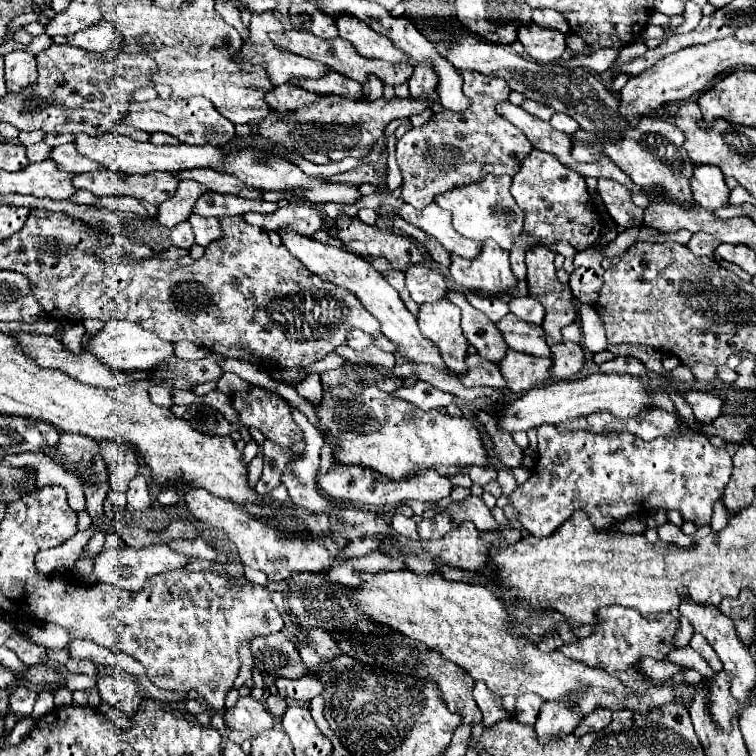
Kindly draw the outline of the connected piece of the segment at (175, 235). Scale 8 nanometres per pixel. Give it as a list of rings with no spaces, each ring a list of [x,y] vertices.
[[[182,222],[180,226],[176,226],[172,230],[172,236],[170,238],[172,238],[174,246],[184,248],[184,250],[190,250],[190,246],[194,244],[194,234],[192,234],[192,228],[190,228],[188,222]]]

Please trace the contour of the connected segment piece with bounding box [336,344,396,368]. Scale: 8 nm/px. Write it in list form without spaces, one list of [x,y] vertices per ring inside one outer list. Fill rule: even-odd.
[[[344,344],[344,346],[336,348],[336,354],[346,358],[348,362],[372,362],[372,364],[380,364],[380,366],[388,366],[388,368],[392,368],[396,364],[396,356],[394,354],[382,352],[376,346],[368,346],[366,350],[356,352],[356,350],[352,350],[350,346]]]

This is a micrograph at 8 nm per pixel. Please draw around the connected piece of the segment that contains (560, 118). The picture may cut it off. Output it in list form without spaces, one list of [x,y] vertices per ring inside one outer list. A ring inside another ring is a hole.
[[[556,114],[556,116],[550,120],[550,124],[552,124],[556,130],[566,132],[566,134],[574,134],[574,132],[580,128],[580,126],[576,126],[574,118],[568,118],[568,114]]]

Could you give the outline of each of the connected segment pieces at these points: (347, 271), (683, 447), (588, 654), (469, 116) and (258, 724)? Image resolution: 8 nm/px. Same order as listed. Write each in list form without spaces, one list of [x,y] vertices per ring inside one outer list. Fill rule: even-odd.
[[[278,232],[282,236],[282,244],[310,270],[314,272],[316,276],[324,278],[326,282],[332,282],[336,286],[342,286],[346,290],[350,290],[360,302],[364,308],[368,308],[368,312],[378,318],[380,322],[380,332],[398,346],[398,354],[402,354],[404,358],[408,358],[410,362],[422,362],[422,364],[432,364],[434,368],[438,370],[446,370],[446,372],[452,372],[448,370],[446,366],[442,366],[442,358],[436,350],[436,346],[424,338],[418,330],[418,324],[416,324],[416,318],[408,312],[408,308],[404,306],[404,302],[400,300],[398,292],[386,282],[386,278],[370,264],[366,262],[364,258],[356,256],[354,252],[348,252],[348,250],[342,250],[342,248],[336,248],[336,246],[326,246],[322,242],[316,242],[308,236],[300,236],[296,232]]]
[[[554,426],[538,428],[538,460],[532,470],[532,476],[520,484],[512,494],[510,502],[520,512],[522,526],[534,536],[552,534],[564,520],[576,510],[584,510],[592,524],[600,530],[614,526],[630,514],[654,510],[654,508],[676,508],[682,512],[684,520],[694,522],[698,528],[710,524],[712,506],[728,484],[732,474],[732,456],[726,448],[714,448],[708,438],[702,438],[682,428],[680,436],[662,436],[652,442],[644,442],[628,432],[620,434],[590,434],[590,432],[568,432],[562,434]]]
[[[606,606],[598,614],[600,614],[600,626],[594,626],[594,632],[590,636],[560,646],[560,652],[572,660],[584,662],[594,668],[600,664],[606,668],[608,674],[618,676],[636,692],[644,692],[646,688],[644,678],[640,678],[640,674],[626,674],[628,668],[632,668],[644,656],[650,656],[654,660],[664,660],[666,654],[674,648],[674,634],[680,622],[672,614],[658,614],[646,620],[636,610],[624,606]]]
[[[468,70],[460,72],[460,76],[464,80],[464,94],[470,100],[468,110],[434,112],[424,126],[408,130],[396,146],[396,160],[404,176],[402,198],[420,210],[432,204],[436,194],[446,194],[468,182],[480,182],[480,178],[488,174],[514,176],[516,170],[520,170],[524,154],[532,150],[524,132],[496,112],[498,104],[508,102],[512,92],[508,82]]]
[[[252,696],[238,698],[238,702],[230,710],[226,710],[224,720],[230,728],[252,732],[252,734],[274,726],[274,720],[264,708],[264,704],[260,700],[254,700]]]

